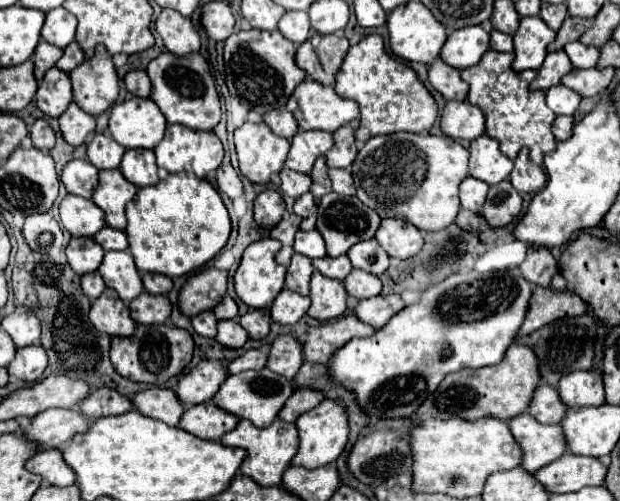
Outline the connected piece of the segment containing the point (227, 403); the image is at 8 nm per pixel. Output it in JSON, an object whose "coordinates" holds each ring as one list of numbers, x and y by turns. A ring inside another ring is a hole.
{"coordinates":[[261,369,261,371,245,371,245,373,229,375,221,383,213,401,219,409,235,415,237,419,247,419,255,427,267,427,271,421,275,421,277,413,281,411,283,403,291,397,291,393,293,393,291,383,285,377,273,375,273,371,269,369]]}

